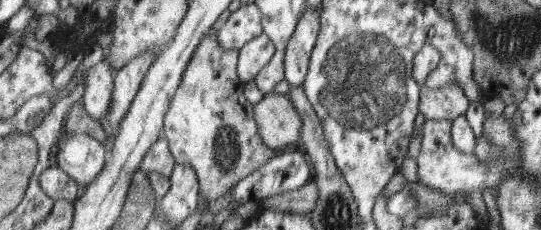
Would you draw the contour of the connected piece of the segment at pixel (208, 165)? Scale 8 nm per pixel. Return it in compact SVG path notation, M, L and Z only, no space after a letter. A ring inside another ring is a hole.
M217 27L208 33L202 44L197 48L192 61L185 70L183 81L172 98L168 114L164 118L164 133L168 147L172 148L176 164L191 164L201 182L201 198L205 202L213 202L224 196L239 181L253 174L267 162L275 158L281 149L273 149L264 143L260 136L259 124L253 114L254 104L247 102L243 94L241 78L237 78L237 52L225 52L216 38Z

